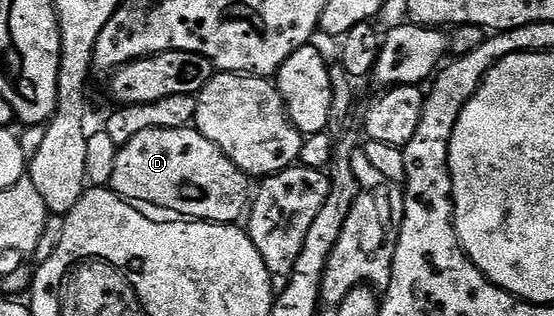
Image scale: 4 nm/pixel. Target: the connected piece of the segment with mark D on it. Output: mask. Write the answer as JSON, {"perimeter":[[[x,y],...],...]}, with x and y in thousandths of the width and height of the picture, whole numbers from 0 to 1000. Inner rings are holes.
{"perimeter":[[[339,399],[245,421],[238,446],[213,468],[209,535],[202,535],[195,592],[229,636],[274,642],[343,699],[428,709],[446,677],[455,630],[451,579],[397,468]]]}

